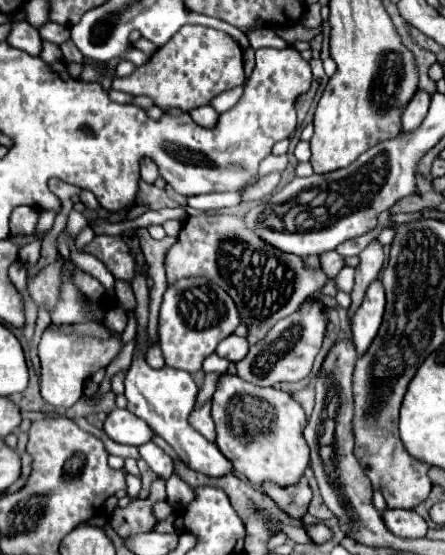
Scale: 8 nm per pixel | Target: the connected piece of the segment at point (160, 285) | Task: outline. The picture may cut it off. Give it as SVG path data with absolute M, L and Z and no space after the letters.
M138 230L138 238L140 238L140 248L144 252L144 258L150 264L150 276L154 280L154 288L150 290L150 322L148 322L148 334L150 334L150 342L152 346L158 344L158 308L162 302L162 294L168 288L166 282L166 274L164 274L164 254L166 250L176 242L176 238L166 236L164 240L154 240L148 230Z

